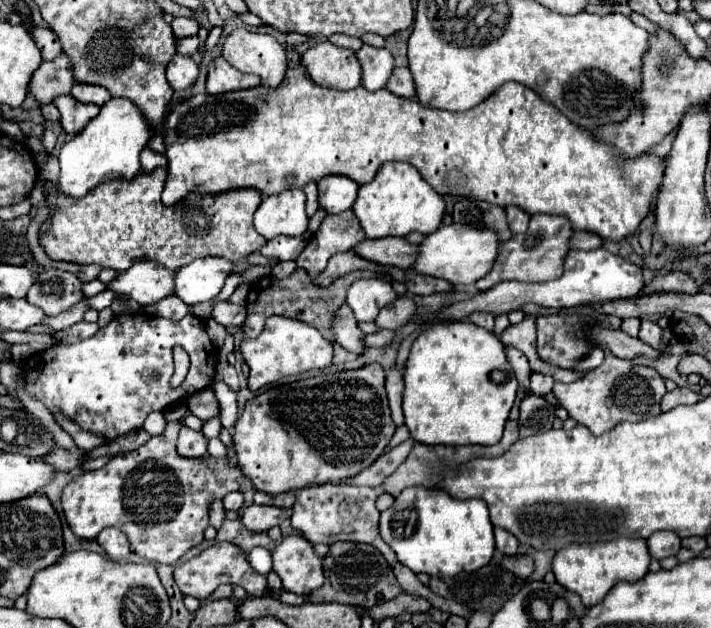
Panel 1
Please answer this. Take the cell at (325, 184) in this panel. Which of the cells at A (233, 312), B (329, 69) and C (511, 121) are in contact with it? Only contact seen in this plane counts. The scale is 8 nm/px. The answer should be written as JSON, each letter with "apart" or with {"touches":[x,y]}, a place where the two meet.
{"A":"apart","B":"apart","C":{"touches":[340,175]}}

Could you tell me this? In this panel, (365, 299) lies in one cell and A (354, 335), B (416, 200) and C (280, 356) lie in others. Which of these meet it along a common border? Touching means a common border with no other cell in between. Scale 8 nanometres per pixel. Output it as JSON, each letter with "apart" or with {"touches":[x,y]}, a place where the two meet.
{"A":{"touches":[352,311]},"B":"apart","C":"apart"}

